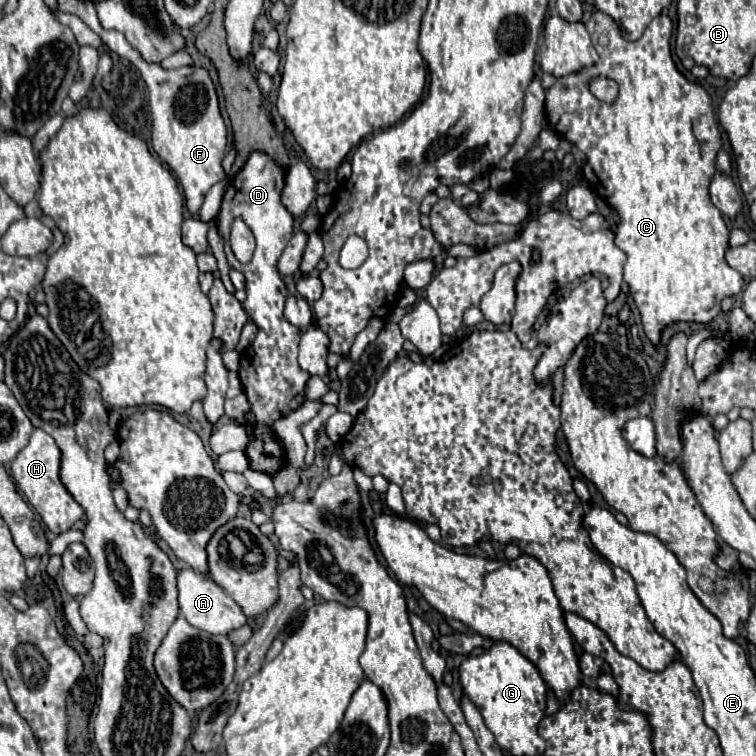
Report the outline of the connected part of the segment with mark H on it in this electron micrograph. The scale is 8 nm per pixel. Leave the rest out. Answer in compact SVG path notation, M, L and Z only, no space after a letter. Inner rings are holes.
M36 429L30 437L30 443L12 461L14 481L18 483L20 491L28 497L28 501L34 505L34 509L54 535L72 529L72 525L84 517L84 507L76 503L76 499L68 493L64 483L60 481L60 455L62 453L56 441L42 429Z

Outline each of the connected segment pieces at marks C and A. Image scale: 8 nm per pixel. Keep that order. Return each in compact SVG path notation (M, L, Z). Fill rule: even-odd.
M600 11L592 15L586 29L590 31L600 61L580 73L556 79L556 83L546 91L548 125L586 153L583 175L598 177L600 185L606 189L604 197L607 203L620 215L616 245L628 257L624 265L624 281L628 283L630 295L640 311L644 333L658 349L662 331L670 323L710 323L718 317L722 299L734 297L744 287L742 275L724 259L728 249L728 229L722 213L714 207L708 195L708 185L716 171L720 129L710 95L698 83L686 81L672 61L672 21L668 15L658 15L638 41L626 41L616 23ZM596 77L608 77L618 83L618 99L612 105L598 101L590 93L590 81Z
M184 569L178 573L178 601L180 601L180 613L184 615L184 619L202 629L202 631L210 631L212 635L228 635L230 631L244 627L248 623L248 617L244 615L244 611L240 609L240 605L216 583L212 583L206 575L202 573L194 573L192 569Z

